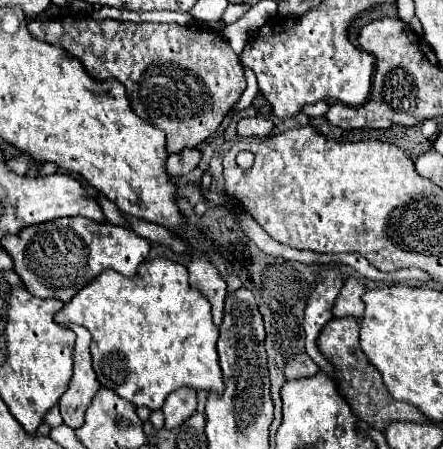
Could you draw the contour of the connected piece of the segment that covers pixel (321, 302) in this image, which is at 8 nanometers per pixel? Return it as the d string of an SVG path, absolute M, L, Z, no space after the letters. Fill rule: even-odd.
M335 267L329 269L329 271L323 271L317 289L315 289L315 293L311 295L311 299L305 307L305 321L303 321L305 335L307 335L307 355L331 379L333 379L333 367L329 365L329 361L325 361L325 355L319 353L317 337L319 337L319 331L323 329L323 325L333 317L331 307L333 307L335 297L337 297L341 287L343 287L343 281L339 279L339 271Z

